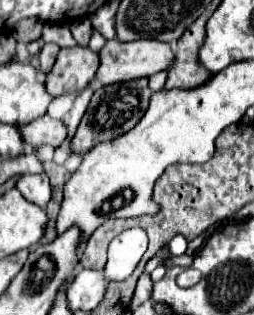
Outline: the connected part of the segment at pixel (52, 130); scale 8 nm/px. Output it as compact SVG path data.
M50 116L36 118L36 122L28 122L28 126L18 126L18 130L24 142L34 148L44 146L44 144L50 144L56 148L66 138L64 124L60 120L52 120Z

